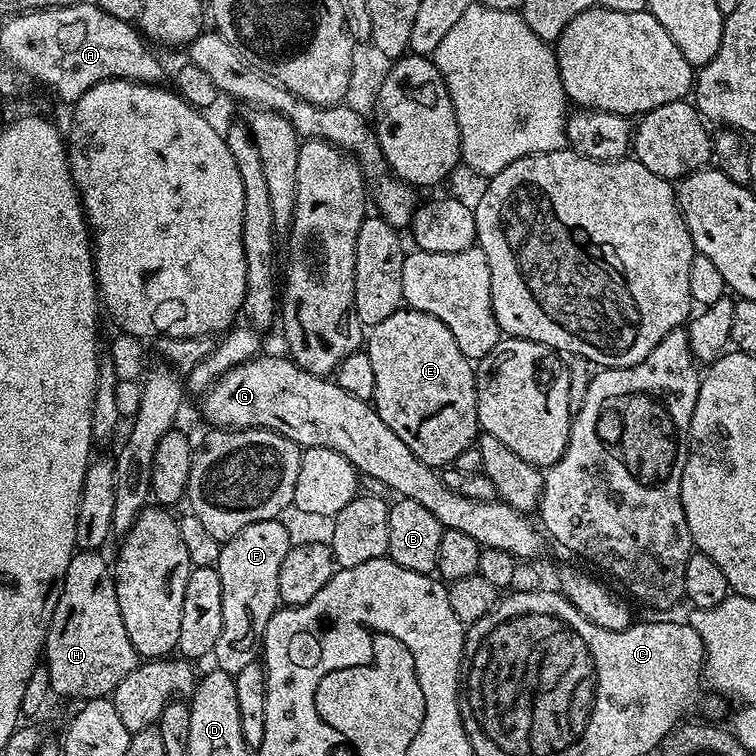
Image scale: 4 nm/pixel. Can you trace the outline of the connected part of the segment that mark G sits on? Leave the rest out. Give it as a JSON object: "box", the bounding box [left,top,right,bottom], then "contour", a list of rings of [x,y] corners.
{"box":[202,354,541,562],"contour":[[[261,354],[234,366],[203,393],[202,400],[204,416],[213,429],[265,428],[290,438],[290,442],[300,445],[301,449],[325,447],[337,451],[349,460],[357,473],[364,475],[365,472],[382,487],[397,492],[397,497],[426,506],[443,528],[470,534],[481,548],[506,550],[524,562],[536,558],[532,556],[540,552],[541,529],[535,523],[532,525],[525,513],[514,510],[499,498],[478,502],[455,492],[437,469],[426,466],[426,462],[417,458],[414,450],[382,422],[369,401],[346,394],[335,379],[302,370],[287,355]]]}

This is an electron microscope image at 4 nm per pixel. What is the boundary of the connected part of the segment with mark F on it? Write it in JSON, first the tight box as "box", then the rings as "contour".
{"box":[212,519,290,678],"contour":[[[283,519],[263,520],[246,526],[234,538],[223,541],[220,545],[220,557],[215,569],[222,582],[222,634],[218,634],[218,642],[214,646],[212,656],[216,660],[215,667],[219,671],[230,674],[233,678],[238,670],[257,663],[264,643],[264,631],[282,601],[278,594],[278,574],[282,571],[282,558],[286,558],[290,547],[288,528],[283,524]]]}

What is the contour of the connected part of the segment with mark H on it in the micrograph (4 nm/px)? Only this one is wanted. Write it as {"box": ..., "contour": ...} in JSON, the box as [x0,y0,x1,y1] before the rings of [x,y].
{"box":[42,551,138,698],"contour":[[[77,551],[73,555],[70,566],[66,566],[64,585],[60,587],[60,597],[48,627],[48,637],[42,653],[43,667],[50,674],[52,692],[60,696],[80,696],[79,698],[107,697],[134,670],[138,657],[130,642],[130,634],[126,634],[126,622],[122,622],[122,610],[118,610],[118,594],[113,569],[100,557],[99,551]]]}

